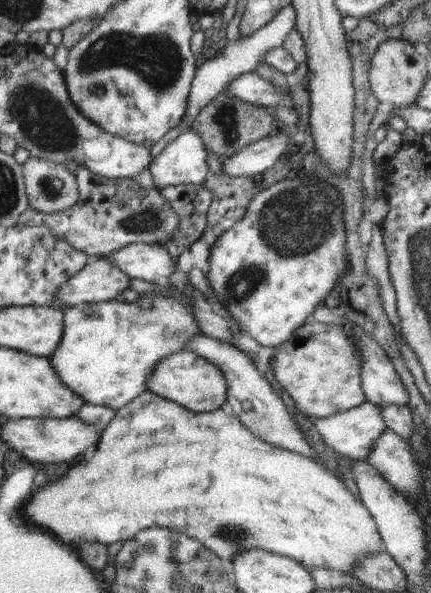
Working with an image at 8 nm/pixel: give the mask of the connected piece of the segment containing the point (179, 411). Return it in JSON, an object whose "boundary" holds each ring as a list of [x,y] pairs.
{"boundary":[[[149,391],[142,392],[125,406],[116,409],[116,415],[103,429],[101,440],[99,440],[96,449],[88,457],[83,457],[82,460],[74,462],[74,465],[63,474],[63,478],[60,477],[55,482],[47,482],[47,486],[43,485],[43,488],[36,490],[22,506],[20,512],[29,522],[33,522],[35,526],[43,526],[43,528],[51,530],[63,542],[79,540],[79,544],[82,542],[98,542],[109,545],[119,540],[130,539],[140,530],[159,527],[182,532],[202,542],[223,560],[231,560],[236,554],[239,554],[239,551],[245,549],[263,549],[273,554],[292,558],[308,571],[319,567],[335,570],[352,577],[353,570],[359,566],[358,562],[365,555],[383,550],[381,535],[367,507],[361,502],[361,499],[353,496],[339,477],[327,470],[321,463],[256,438],[226,408],[219,408],[206,413],[193,412],[177,402],[167,400]]]}

